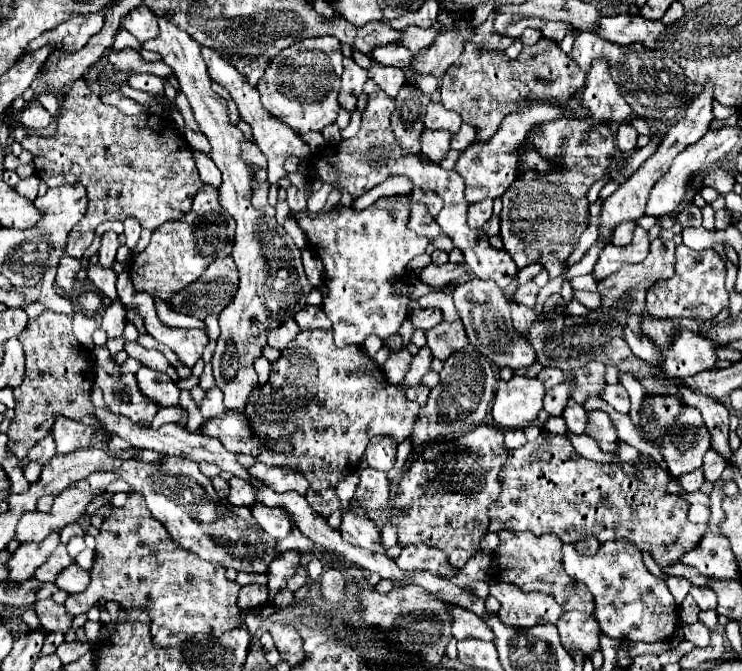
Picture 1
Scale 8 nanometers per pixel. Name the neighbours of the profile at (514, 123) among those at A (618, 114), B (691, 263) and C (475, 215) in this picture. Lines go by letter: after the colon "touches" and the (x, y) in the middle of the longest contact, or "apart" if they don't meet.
A: touches (585, 106)
B: apart
C: touches (481, 200)

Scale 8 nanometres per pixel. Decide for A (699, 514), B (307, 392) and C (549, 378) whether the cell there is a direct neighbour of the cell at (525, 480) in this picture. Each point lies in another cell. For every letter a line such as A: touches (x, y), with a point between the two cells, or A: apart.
A: touches (689, 519)
B: apart
C: apart

